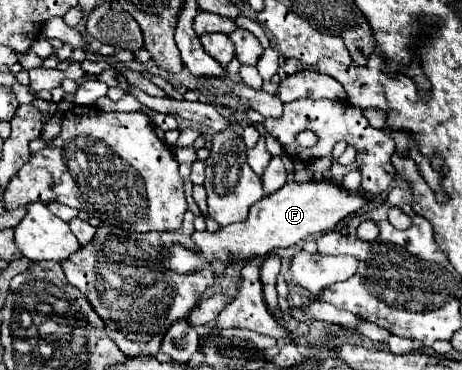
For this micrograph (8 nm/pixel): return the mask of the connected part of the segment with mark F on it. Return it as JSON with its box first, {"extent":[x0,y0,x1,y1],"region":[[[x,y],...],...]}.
{"extent":[165,180,369,274],"region":[[[311,180],[305,184],[299,182],[287,182],[281,190],[265,196],[259,200],[245,222],[231,224],[225,228],[219,228],[219,232],[211,234],[195,232],[193,242],[199,246],[197,252],[187,250],[183,246],[173,248],[173,256],[167,256],[165,262],[169,264],[169,270],[177,274],[187,274],[203,264],[211,264],[213,258],[221,258],[225,264],[229,264],[229,258],[233,260],[245,260],[245,258],[263,258],[273,250],[295,246],[301,240],[307,240],[315,234],[323,234],[333,230],[343,218],[349,214],[355,214],[369,198],[363,194],[347,192],[339,182],[333,180]]]}

